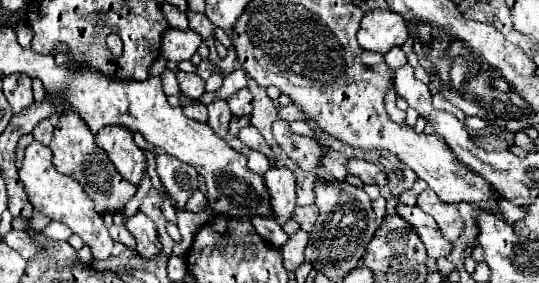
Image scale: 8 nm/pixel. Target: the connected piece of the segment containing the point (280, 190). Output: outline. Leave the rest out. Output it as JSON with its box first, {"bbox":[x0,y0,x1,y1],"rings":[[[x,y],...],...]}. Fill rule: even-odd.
{"bbox":[264,168,296,226],"rings":[[[270,168],[264,174],[264,184],[270,194],[270,210],[272,210],[270,216],[280,226],[284,226],[292,218],[296,206],[294,174],[288,168]]]}

